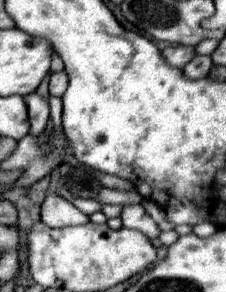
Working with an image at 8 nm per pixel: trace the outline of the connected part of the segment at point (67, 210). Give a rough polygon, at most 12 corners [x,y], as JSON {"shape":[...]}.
{"shape":[[48,194],[40,218],[50,228],[90,218],[58,194]]}

